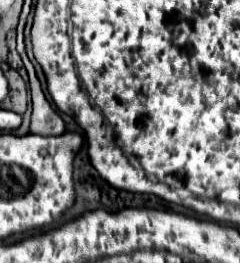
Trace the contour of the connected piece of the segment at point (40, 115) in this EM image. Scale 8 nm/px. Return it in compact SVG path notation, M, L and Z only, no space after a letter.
M20 55L24 61L24 67L30 77L30 93L32 93L32 121L30 121L30 133L36 135L62 135L64 133L64 121L60 115L52 109L52 105L46 101L44 91L40 89L40 81L36 75L34 65L26 55Z

